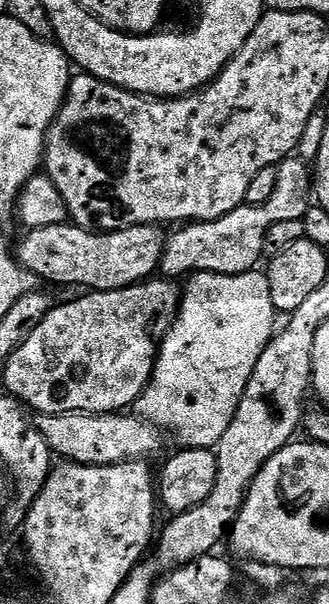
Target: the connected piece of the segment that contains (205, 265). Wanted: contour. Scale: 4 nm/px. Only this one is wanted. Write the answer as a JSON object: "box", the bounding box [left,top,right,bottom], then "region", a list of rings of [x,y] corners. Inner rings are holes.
{"box":[159,157,312,278],"region":[[[298,157],[284,158],[277,166],[278,178],[266,203],[245,204],[214,221],[191,222],[167,236],[159,276],[178,273],[181,278],[194,273],[244,274],[253,272],[263,258],[266,231],[283,220],[302,220],[312,206],[312,173]]]}

